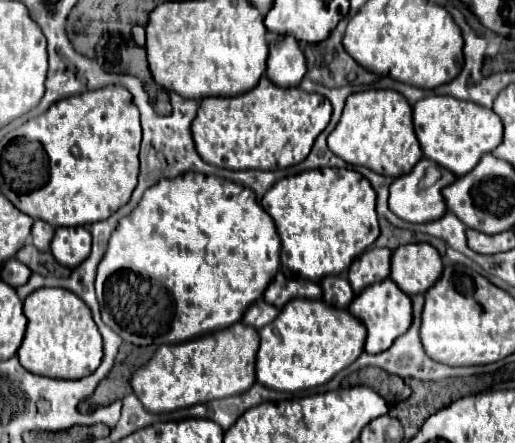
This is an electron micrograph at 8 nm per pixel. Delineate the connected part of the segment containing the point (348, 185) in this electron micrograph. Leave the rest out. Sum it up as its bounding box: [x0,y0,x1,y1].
[261,169,379,281]

